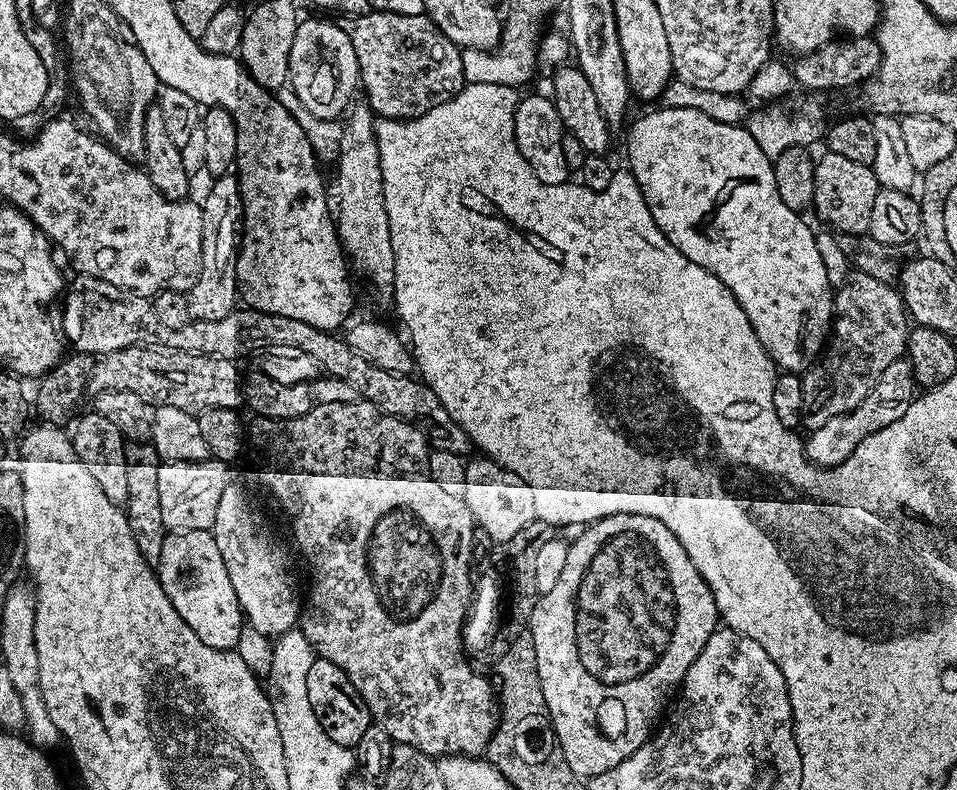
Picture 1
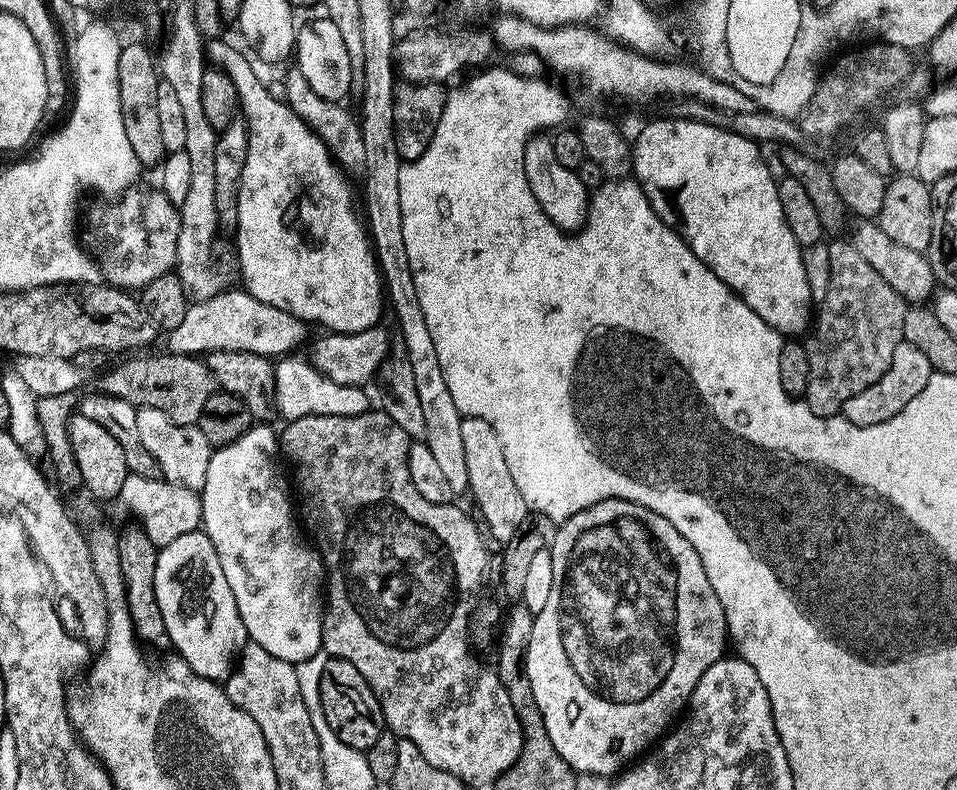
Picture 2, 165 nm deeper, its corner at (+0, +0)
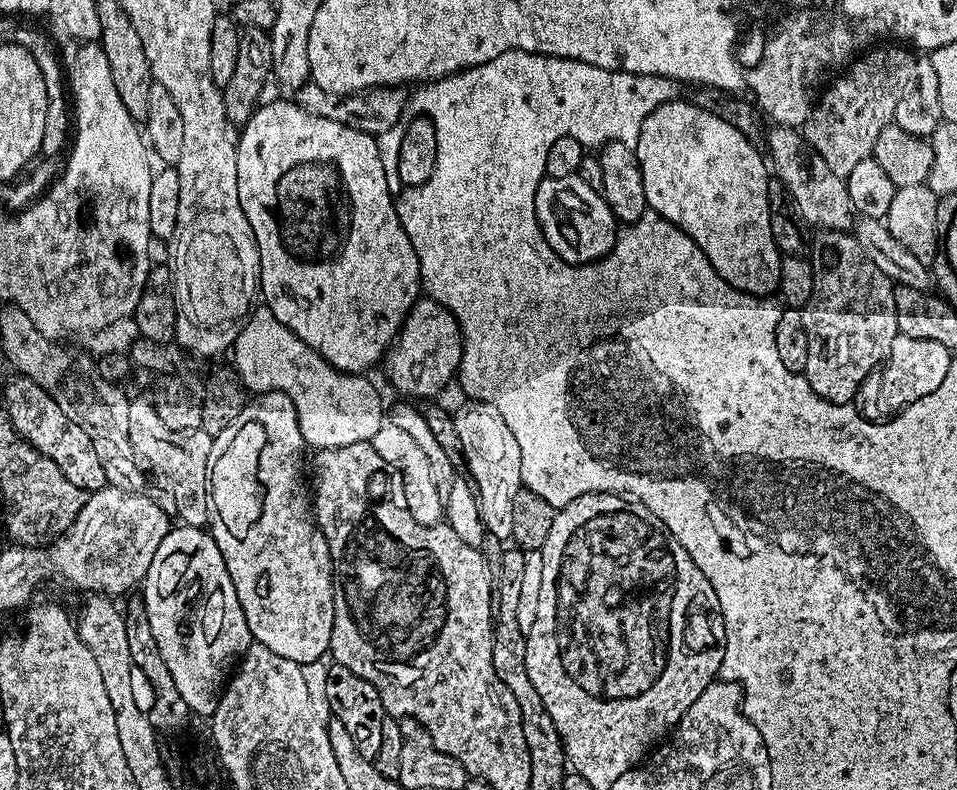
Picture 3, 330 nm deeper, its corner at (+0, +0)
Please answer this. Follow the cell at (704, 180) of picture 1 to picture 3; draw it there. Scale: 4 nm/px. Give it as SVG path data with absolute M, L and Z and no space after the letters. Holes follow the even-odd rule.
M684 98L671 100L669 104L663 104L655 108L645 120L639 121L638 128L640 128L640 133L637 134L636 140L634 139L634 147L636 149L636 157L638 158L638 166L642 170L642 190L646 190L648 207L655 215L666 218L671 224L680 225L680 229L694 241L698 246L698 250L702 250L702 254L706 254L710 266L714 266L717 274L730 286L742 290L748 296L758 296L761 298L771 297L780 287L782 253L776 247L774 238L770 234L769 165L766 163L765 157L764 160L760 157L760 152L756 149L757 145L753 141L747 140L730 122L722 122L722 118L710 114L710 110L702 110L694 102L688 101L687 104L686 100Z

